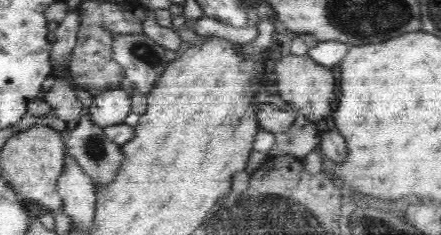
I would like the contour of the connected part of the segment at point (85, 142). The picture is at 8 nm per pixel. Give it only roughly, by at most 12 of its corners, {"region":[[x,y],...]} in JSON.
{"region":[[76,88],[83,107],[66,134],[67,153],[92,178],[95,188],[115,179],[121,146],[87,121],[93,95]]}

